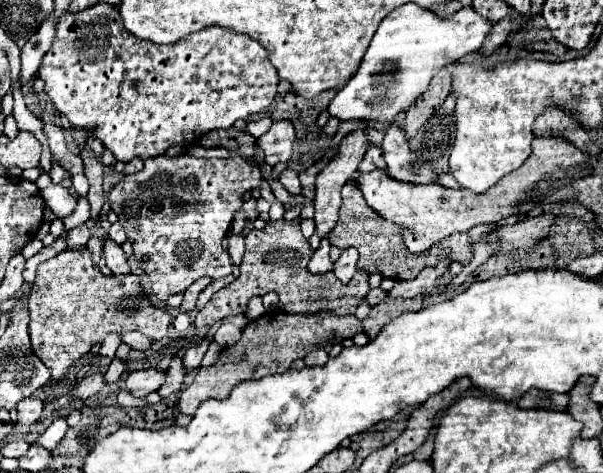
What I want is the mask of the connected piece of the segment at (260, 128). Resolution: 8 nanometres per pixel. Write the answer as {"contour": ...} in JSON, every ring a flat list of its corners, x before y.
{"contour":[[261,118,257,122,247,122,245,130,249,134,253,134,255,138,259,138,259,136,263,136,267,132,267,128,271,128,271,124,273,124,273,118]]}

